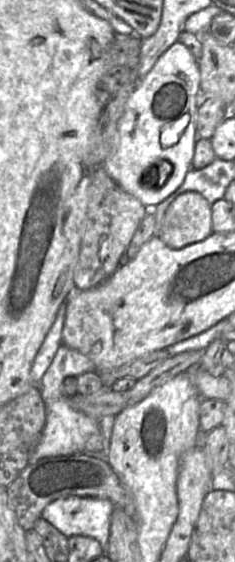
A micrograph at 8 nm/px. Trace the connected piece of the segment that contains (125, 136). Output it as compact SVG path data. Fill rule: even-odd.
M176 41L158 58L126 102L119 121L116 150L104 160L102 167L124 191L148 209L153 209L173 194L192 168L195 144L199 138L199 93L198 62L183 43ZM161 161L171 163L172 171L164 185L157 187L159 167L148 177L147 170L156 167ZM147 183L150 183L150 187L147 187Z

